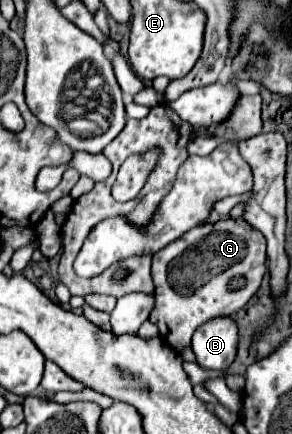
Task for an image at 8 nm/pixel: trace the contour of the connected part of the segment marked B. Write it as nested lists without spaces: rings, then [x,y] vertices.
[[[230,318],[206,322],[192,336],[192,352],[198,366],[208,370],[228,370],[236,358],[238,326]]]

